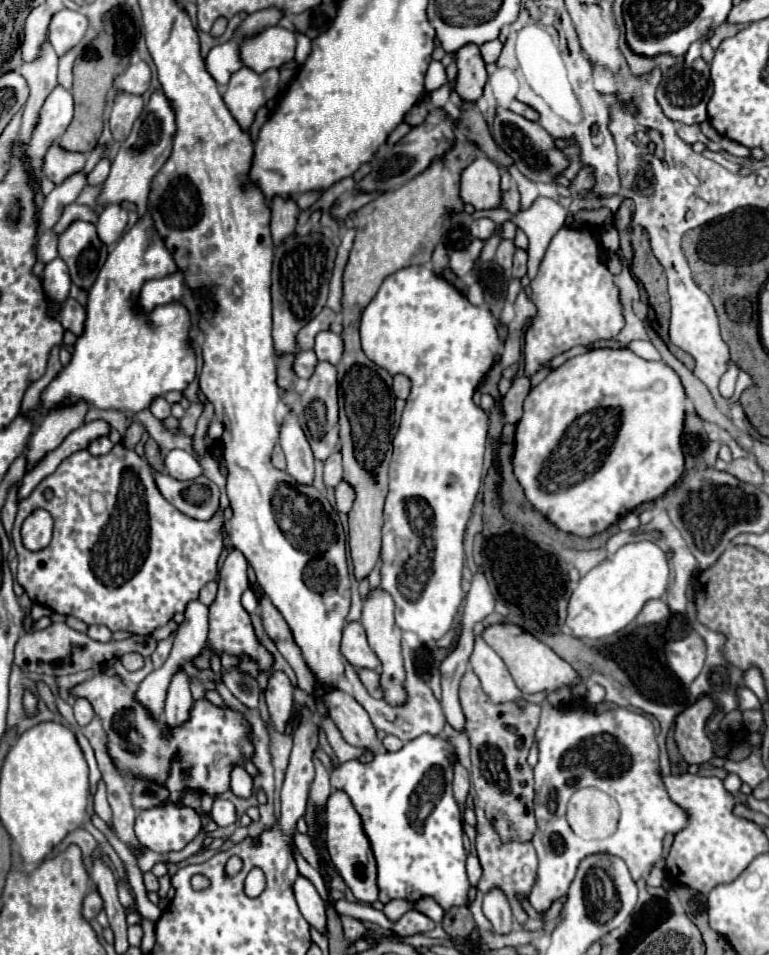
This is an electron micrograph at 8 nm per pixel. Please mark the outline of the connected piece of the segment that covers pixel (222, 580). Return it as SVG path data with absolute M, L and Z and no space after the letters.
M233 548L229 556L225 558L223 568L219 570L219 592L215 602L209 606L209 642L213 644L215 652L221 656L221 652L227 652L231 656L249 654L253 660L259 662L259 670L271 670L271 654L261 646L261 642L255 638L249 614L241 606L241 594L249 588L247 582L247 558L241 554L241 550Z

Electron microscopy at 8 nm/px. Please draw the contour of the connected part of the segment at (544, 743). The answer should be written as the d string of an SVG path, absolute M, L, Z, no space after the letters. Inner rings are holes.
M547 700L541 702L543 714L539 720L539 728L535 734L535 740L539 742L539 762L535 766L535 818L537 818L537 832L533 834L533 846L539 856L539 872L537 872L537 884L531 890L529 902L537 912L545 912L553 900L561 898L569 884L575 878L579 862L589 854L613 854L621 860L625 860L633 880L643 878L653 866L665 870L665 856L663 856L663 836L665 834L677 834L681 832L687 822L689 814L677 806L661 782L661 768L659 768L659 746L655 740L653 724L647 716L631 712L627 708L613 708L601 714L589 712L583 706L575 708L555 708ZM583 786L595 786L603 792L607 792L611 798L617 800L621 808L621 822L617 826L617 832L605 840L583 840L575 836L571 826L567 824L565 810L567 800L577 788Z

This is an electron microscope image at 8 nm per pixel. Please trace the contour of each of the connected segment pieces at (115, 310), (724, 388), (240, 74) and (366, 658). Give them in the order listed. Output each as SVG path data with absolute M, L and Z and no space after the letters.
M145 212L137 220L137 224L125 232L125 236L113 246L109 252L95 284L91 286L87 300L87 320L85 332L77 338L75 352L71 362L61 370L61 374L47 386L43 392L43 406L51 410L53 406L85 400L101 410L113 408L121 412L139 412L147 408L157 396L163 396L171 390L183 392L195 378L195 350L193 340L189 336L193 328L193 320L189 310L181 302L171 302L153 308L149 314L139 306L139 290L147 280L165 278L177 272L177 264L173 256L165 248L163 240L155 234L151 212Z
M729 362L729 370L723 374L721 384L719 384L719 390L721 390L721 396L723 396L723 398L731 398L731 396L733 396L737 374L739 374L739 368L737 368L733 362Z
M243 66L231 76L223 92L223 100L231 116L241 126L241 130L245 132L251 130L257 110L263 108L267 100L279 94L277 84L279 84L279 70L265 70L257 74L255 70Z
M349 622L343 630L343 642L341 642L343 656L357 668L379 668L381 662L377 662L377 654L369 648L365 628L359 622Z

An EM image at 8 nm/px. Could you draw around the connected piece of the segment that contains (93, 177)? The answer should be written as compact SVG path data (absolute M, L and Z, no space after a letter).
M99 160L97 162L97 166L87 174L87 184L91 184L91 186L97 186L97 184L101 184L101 182L105 182L105 178L109 176L109 160Z

